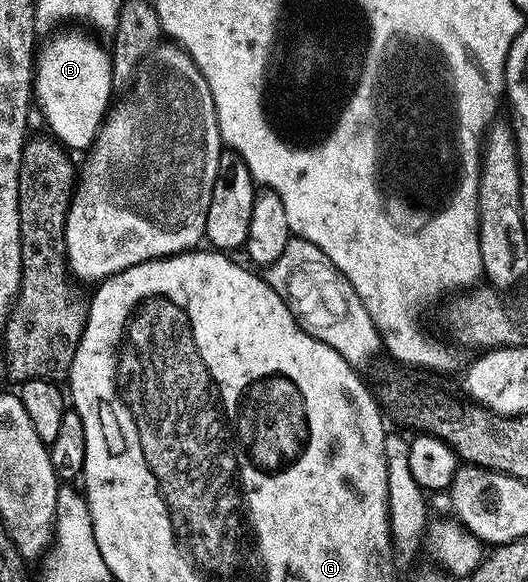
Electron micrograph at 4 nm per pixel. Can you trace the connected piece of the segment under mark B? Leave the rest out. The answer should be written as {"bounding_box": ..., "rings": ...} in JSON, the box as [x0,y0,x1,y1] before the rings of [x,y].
{"bounding_box":[33,32,114,150],"rings":[[[60,32],[56,33],[58,36],[42,52],[40,49],[36,57],[33,78],[35,104],[36,107],[41,107],[45,122],[54,132],[52,135],[58,144],[69,150],[74,150],[73,148],[88,150],[93,147],[93,141],[96,140],[101,125],[105,123],[111,101],[114,99],[113,61],[110,53],[106,49],[104,52],[91,37],[84,36],[81,32]]]}

